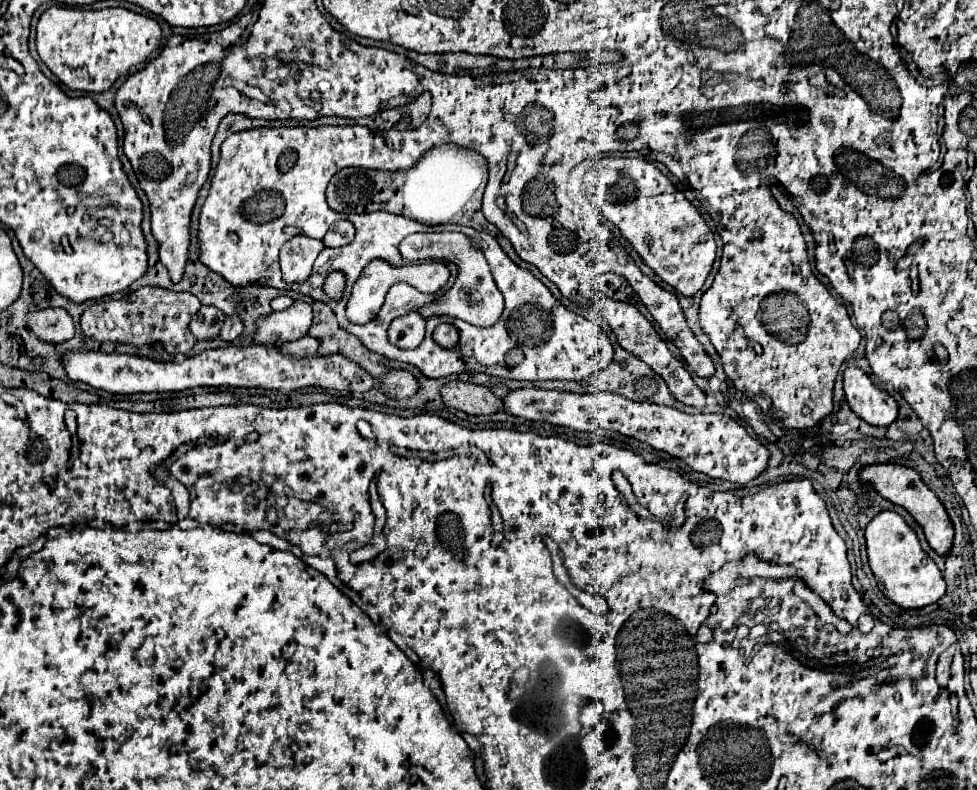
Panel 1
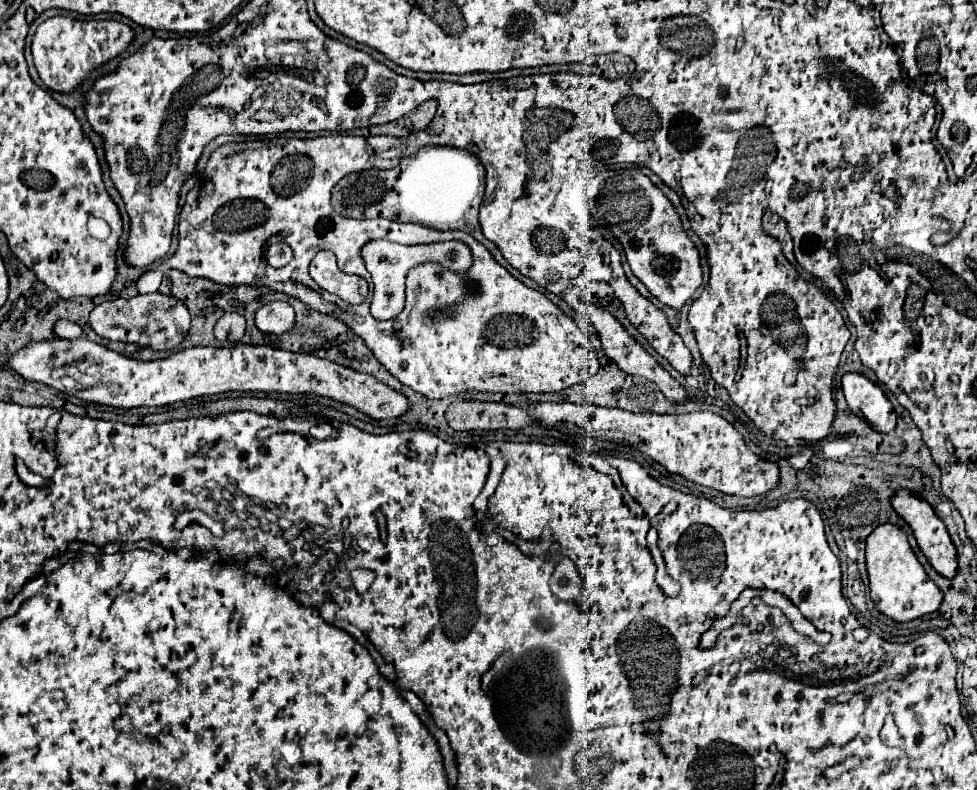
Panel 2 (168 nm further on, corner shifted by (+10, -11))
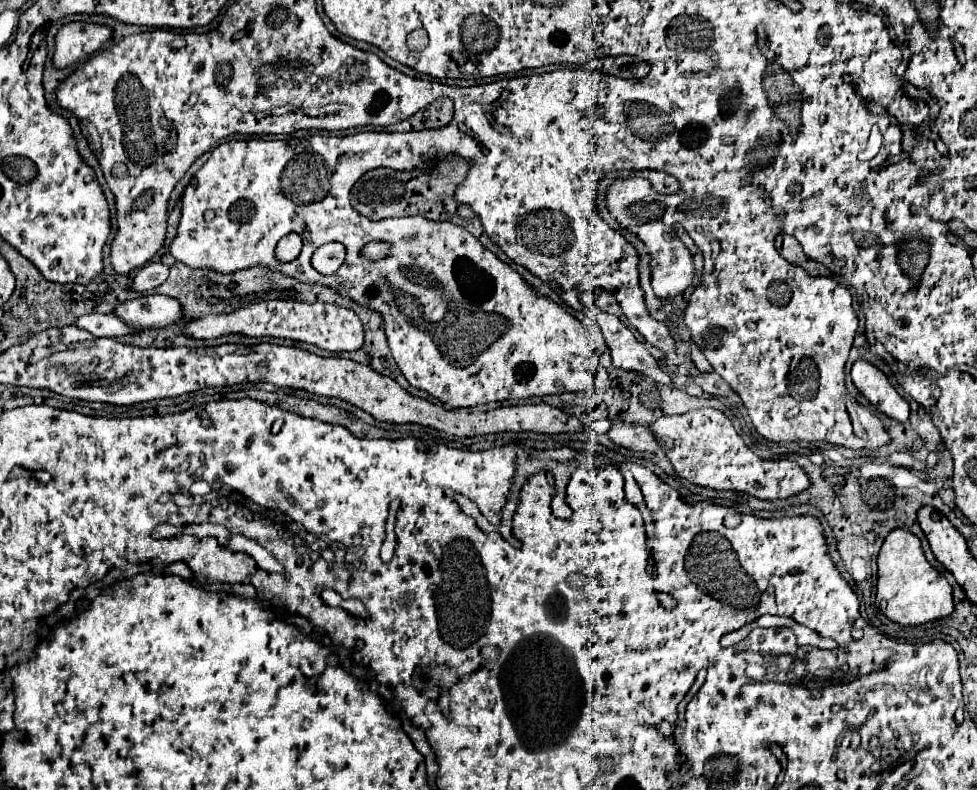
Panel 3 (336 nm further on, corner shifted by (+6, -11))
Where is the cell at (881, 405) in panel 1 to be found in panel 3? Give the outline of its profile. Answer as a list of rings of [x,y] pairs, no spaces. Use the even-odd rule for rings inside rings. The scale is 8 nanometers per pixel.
[[[860,359],[852,365],[850,375],[856,389],[870,401],[872,407],[900,423],[908,421],[910,405],[896,393],[896,389],[880,369]]]

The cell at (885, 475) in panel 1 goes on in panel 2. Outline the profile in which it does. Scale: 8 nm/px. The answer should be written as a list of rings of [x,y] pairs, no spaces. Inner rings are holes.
[[[898,491],[894,497],[892,497],[892,505],[896,509],[896,513],[910,525],[916,541],[918,541],[918,547],[920,551],[926,555],[926,559],[930,561],[930,565],[942,575],[942,577],[956,577],[958,573],[958,557],[956,557],[956,547],[948,535],[948,529],[946,525],[942,523],[942,519],[934,513],[934,509],[928,505],[928,501],[924,501],[920,495],[912,493],[912,491]]]

